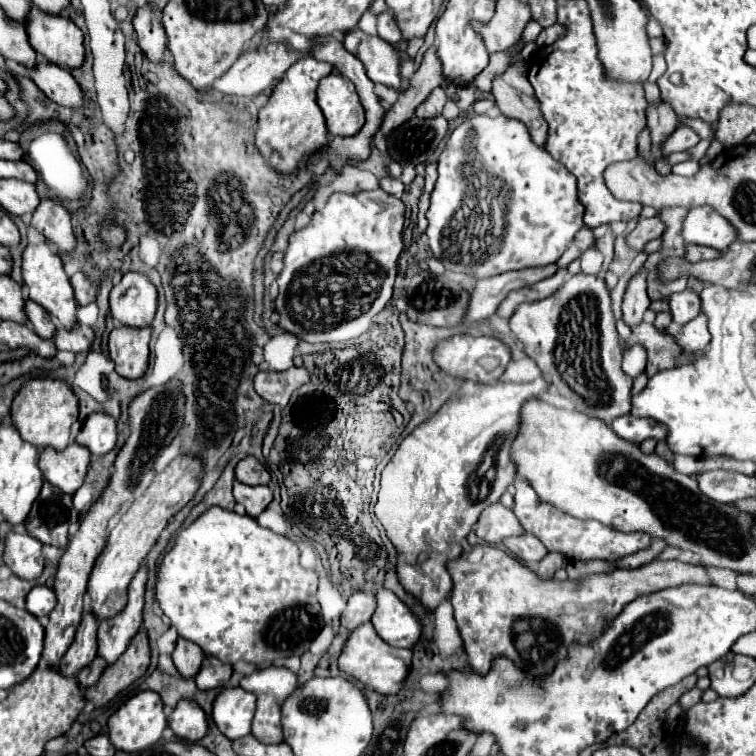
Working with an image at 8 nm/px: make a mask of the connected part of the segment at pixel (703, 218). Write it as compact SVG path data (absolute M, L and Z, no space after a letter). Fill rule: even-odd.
M693 208L683 222L683 238L687 244L701 244L717 250L727 250L737 242L733 224L719 216L713 208Z

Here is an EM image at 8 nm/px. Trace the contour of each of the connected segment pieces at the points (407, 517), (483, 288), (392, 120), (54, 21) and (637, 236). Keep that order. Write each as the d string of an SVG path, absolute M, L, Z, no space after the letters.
M543 378L525 384L495 382L483 386L475 396L451 400L433 418L417 426L383 468L375 516L397 550L401 586L427 610L435 610L449 598L453 582L445 562L463 552L461 542L481 510L497 502L515 478L509 448L519 428L519 410L523 402L539 398L547 388L549 384Z
M549 264L545 268L525 268L517 272L503 272L485 280L479 280L473 288L469 310L465 320L483 320L497 312L497 304L505 300L505 296L513 290L519 290L523 286L537 284L539 280L545 280L557 272L557 264Z
M431 46L425 52L419 70L411 76L409 88L399 96L399 100L393 104L393 108L385 114L379 132L383 132L383 136L389 136L395 128L399 128L403 122L407 122L415 114L415 108L421 102L425 102L425 98L433 92L433 88L441 86L443 80L445 78L443 78L443 70L441 70L441 60L437 56L435 46Z
M33 6L27 20L27 34L31 46L43 60L67 70L83 66L83 32L67 16L51 16Z
M655 214L653 218L641 218L637 228L629 234L629 246L635 248L635 250L643 250L643 246L653 240L653 238L661 238L663 232L665 232L665 224L663 220L659 218L659 214Z

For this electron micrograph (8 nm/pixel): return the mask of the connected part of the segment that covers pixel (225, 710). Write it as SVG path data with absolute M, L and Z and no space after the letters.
M225 688L213 702L213 722L229 738L237 740L251 732L255 696L243 688Z

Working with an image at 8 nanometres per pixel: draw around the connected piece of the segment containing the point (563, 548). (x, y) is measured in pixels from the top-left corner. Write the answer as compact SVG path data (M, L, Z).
M525 480L517 482L515 488L517 488L517 492L515 492L513 514L517 516L517 520L521 522L525 532L537 536L549 552L559 552L565 558L575 560L575 562L595 560L595 558L613 562L613 560L621 560L623 556L629 556L633 552L639 552L643 548L649 548L649 544L651 544L651 536L647 532L621 532L621 530L609 528L597 520L581 520L581 518L569 516L569 514L561 512L559 508L553 508L551 504L541 502L539 496L535 494L535 490Z

